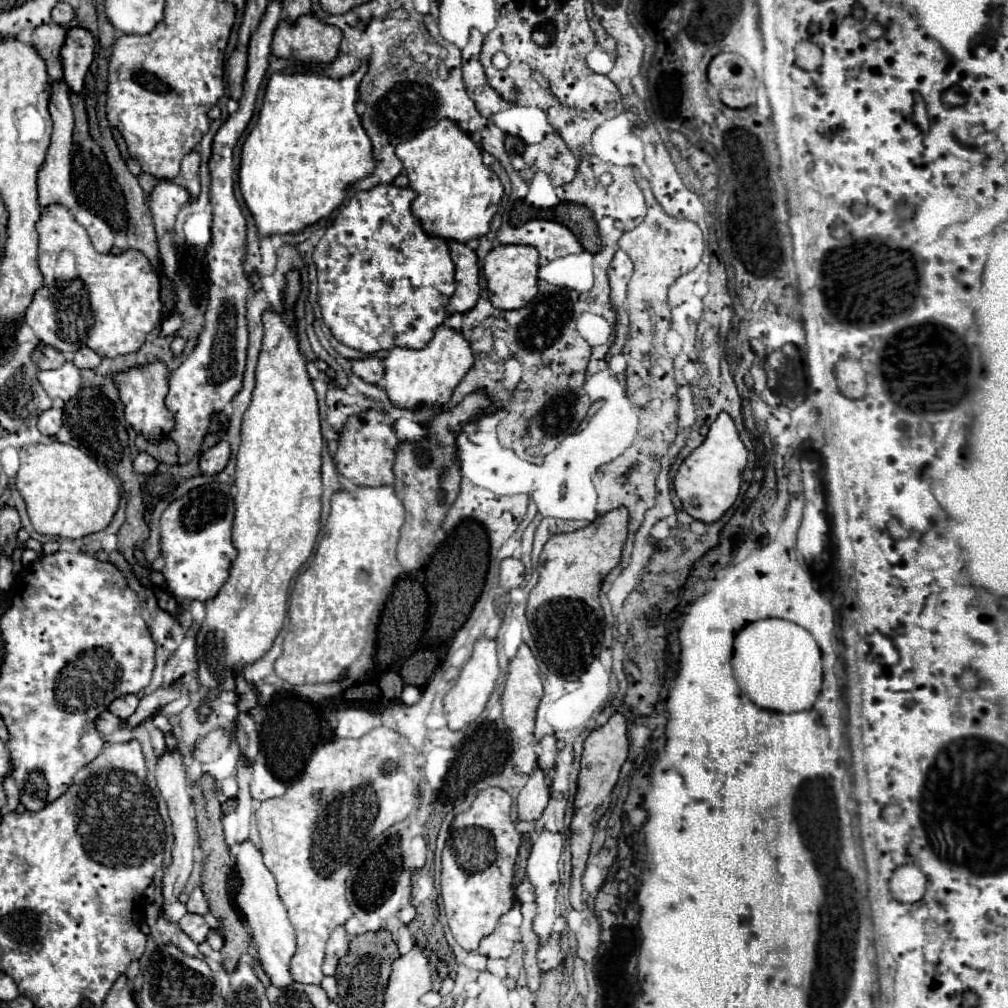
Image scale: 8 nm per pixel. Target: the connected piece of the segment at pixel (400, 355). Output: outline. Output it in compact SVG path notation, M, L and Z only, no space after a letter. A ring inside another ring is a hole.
M440 325L436 329L436 335L424 349L406 349L406 347L390 349L388 357L384 359L386 367L384 391L388 393L392 405L400 409L416 409L420 405L442 407L450 401L452 391L468 373L472 363L474 357L470 351L470 343L462 337L462 333L446 325Z

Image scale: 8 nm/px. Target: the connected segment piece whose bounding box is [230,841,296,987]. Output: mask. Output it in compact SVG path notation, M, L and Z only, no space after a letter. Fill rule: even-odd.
M252 841L230 845L230 853L236 855L236 871L242 881L242 885L236 893L236 903L244 911L246 921L252 929L252 937L254 937L252 941L258 947L258 957L262 961L262 967L276 987L286 987L292 983L288 965L290 965L290 957L294 955L296 941L294 941L294 927L290 925L286 909L276 893L274 875L264 865L262 851Z

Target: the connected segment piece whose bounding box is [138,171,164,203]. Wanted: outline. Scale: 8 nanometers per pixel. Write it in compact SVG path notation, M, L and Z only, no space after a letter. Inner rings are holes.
M140 173L138 175L138 183L140 183L140 187L144 189L144 195L146 195L146 203L150 201L150 193L152 193L152 189L156 187L156 183L160 183L160 181L164 181L164 179L156 179L154 175L150 175L150 173Z

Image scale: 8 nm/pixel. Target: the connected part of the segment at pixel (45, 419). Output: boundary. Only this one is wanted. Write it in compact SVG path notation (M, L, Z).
M48 409L46 413L42 413L40 421L38 421L38 429L42 429L44 435L54 435L58 433L62 425L62 409Z

